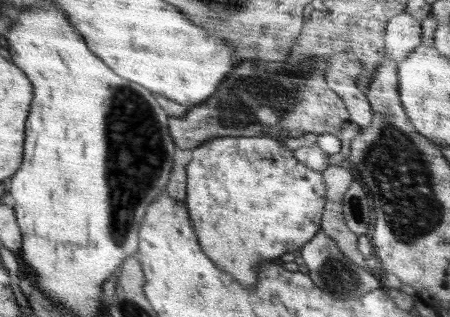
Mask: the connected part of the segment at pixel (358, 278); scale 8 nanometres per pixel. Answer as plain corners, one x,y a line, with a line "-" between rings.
319,230
307,244
304,244
300,252
305,266
309,269
308,275
313,284
316,284
317,288
334,299
342,301
361,298
361,296
365,296
365,293
382,287
378,272
371,272
355,264
338,249
337,243
322,230

